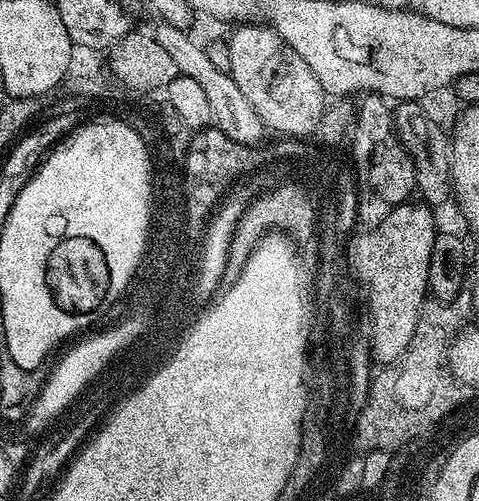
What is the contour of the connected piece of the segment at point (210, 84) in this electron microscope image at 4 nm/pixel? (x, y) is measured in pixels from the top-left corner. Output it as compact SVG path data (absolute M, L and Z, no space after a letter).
M163 22L156 25L158 25L157 28L151 29L150 34L158 42L158 46L163 46L170 53L170 58L174 66L178 66L180 75L194 78L194 82L201 84L202 91L206 93L206 98L210 102L210 114L214 127L222 130L222 134L234 138L236 142L259 145L260 139L266 133L266 126L258 110L254 110L254 106L250 106L250 102L246 99L246 94L242 94L238 82L234 82L232 73L218 70L207 58L205 45L191 40L191 35L187 31L175 29L174 26Z

